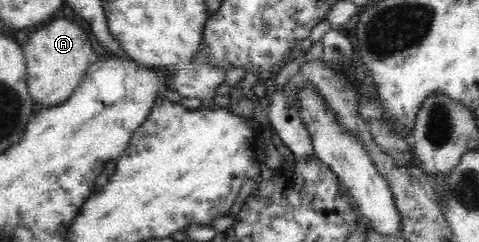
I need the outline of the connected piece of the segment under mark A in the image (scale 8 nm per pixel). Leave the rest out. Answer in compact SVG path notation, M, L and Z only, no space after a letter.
M57 17L50 25L42 26L39 31L31 33L27 43L20 45L27 65L29 96L34 104L40 103L43 108L63 104L82 83L95 58L93 41L84 28L65 17Z

